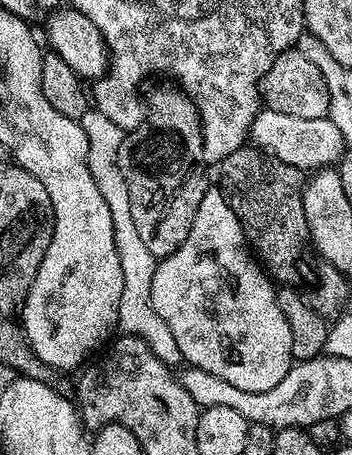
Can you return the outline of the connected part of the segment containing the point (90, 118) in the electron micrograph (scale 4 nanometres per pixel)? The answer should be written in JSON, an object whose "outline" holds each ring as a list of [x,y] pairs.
{"outline":[[[89,108],[87,113],[78,119],[82,131],[86,131],[88,140],[88,162],[90,163],[90,175],[94,175],[94,183],[98,183],[98,191],[102,191],[102,199],[106,201],[106,207],[110,209],[110,219],[113,223],[114,243],[116,254],[122,265],[122,279],[124,290],[122,299],[118,303],[118,325],[127,336],[137,337],[162,359],[169,367],[181,364],[182,358],[178,351],[178,342],[170,332],[170,327],[162,323],[162,315],[152,310],[150,303],[150,283],[154,279],[157,258],[146,251],[146,243],[138,239],[138,227],[134,227],[134,215],[130,215],[130,195],[126,191],[126,183],[120,174],[118,167],[118,147],[122,143],[125,130],[120,129],[110,119],[99,113],[96,108]]]}

